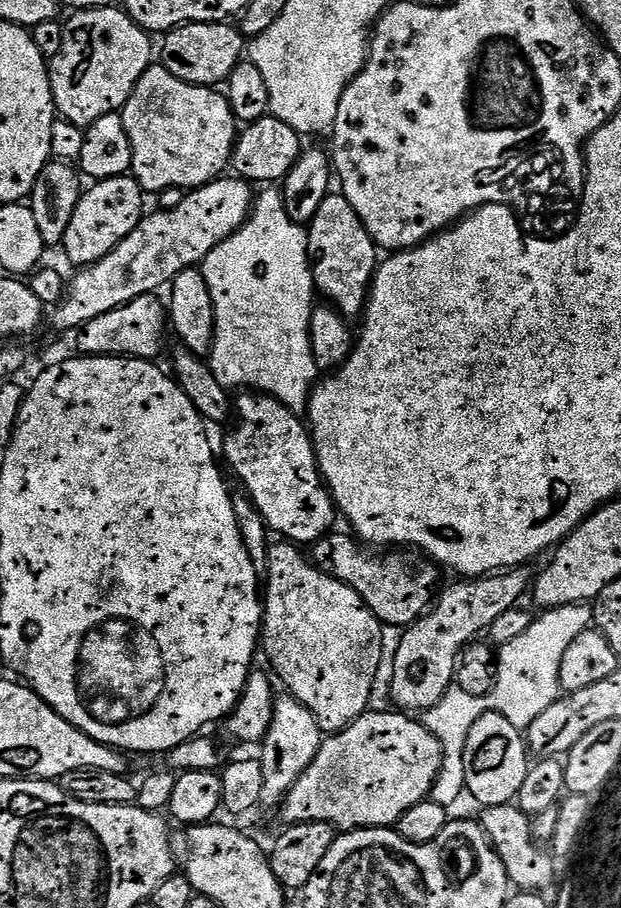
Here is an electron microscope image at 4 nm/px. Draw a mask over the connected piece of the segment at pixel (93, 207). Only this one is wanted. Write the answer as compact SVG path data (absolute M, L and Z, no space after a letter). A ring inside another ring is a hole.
M131 175L97 180L91 187L89 192L87 189L81 195L74 210L74 218L70 218L70 227L64 235L62 251L68 255L70 263L76 264L75 266L96 264L102 258L106 258L106 254L110 254L110 250L114 250L118 242L125 240L146 215L146 193Z

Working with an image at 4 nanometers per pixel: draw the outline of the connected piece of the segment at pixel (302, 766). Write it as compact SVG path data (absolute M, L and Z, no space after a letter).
M289 694L277 695L273 702L273 718L268 733L262 741L264 753L258 756L264 774L262 801L277 806L283 805L290 790L302 778L326 739L321 731L318 718L298 698Z

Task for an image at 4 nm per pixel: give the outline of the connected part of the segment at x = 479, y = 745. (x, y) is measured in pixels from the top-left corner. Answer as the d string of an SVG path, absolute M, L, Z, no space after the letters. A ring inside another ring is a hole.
M487 712L474 722L470 730L463 761L466 767L465 791L485 808L515 801L518 790L526 780L530 754L521 729L511 725L497 712Z

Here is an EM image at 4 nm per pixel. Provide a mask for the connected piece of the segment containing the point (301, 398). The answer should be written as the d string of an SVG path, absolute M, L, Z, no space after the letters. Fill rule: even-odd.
M268 186L263 190L261 196L259 193L255 197L248 221L233 236L226 238L226 242L214 246L202 265L216 307L216 341L210 363L224 388L262 392L300 414L307 409L318 383L318 365L312 353L310 334L314 285L312 261L308 254L308 230L290 216L279 187Z

